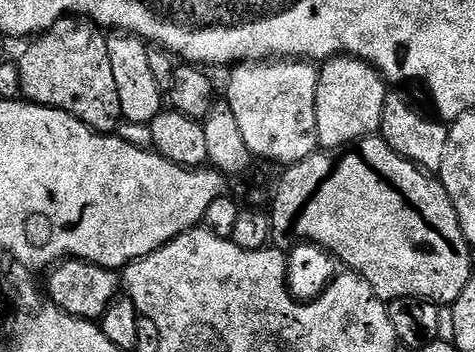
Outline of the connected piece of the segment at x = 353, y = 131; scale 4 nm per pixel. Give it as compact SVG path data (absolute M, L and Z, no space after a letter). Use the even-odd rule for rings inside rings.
M351 56L327 59L318 70L316 140L319 149L324 152L340 152L360 138L373 137L382 124L382 108L389 92L384 75L369 62Z

